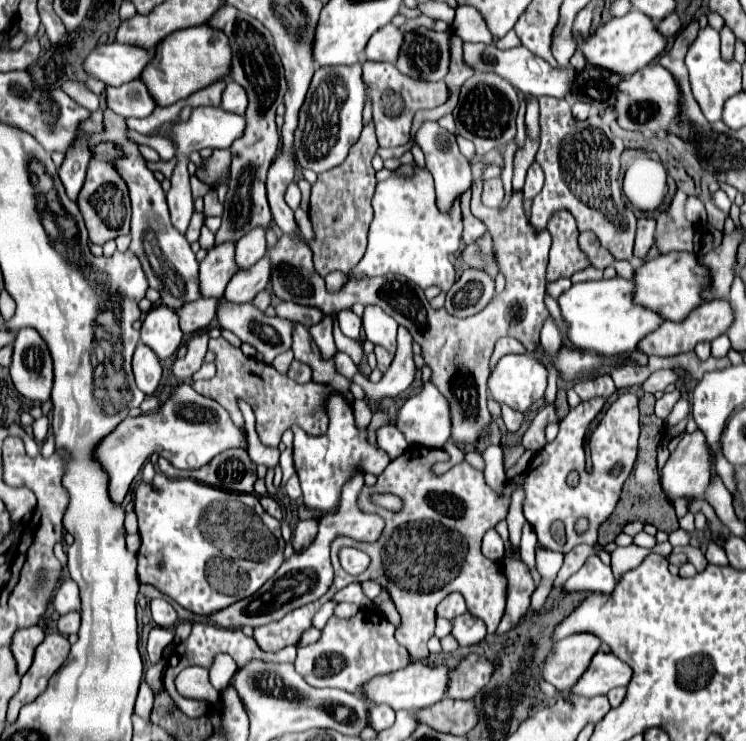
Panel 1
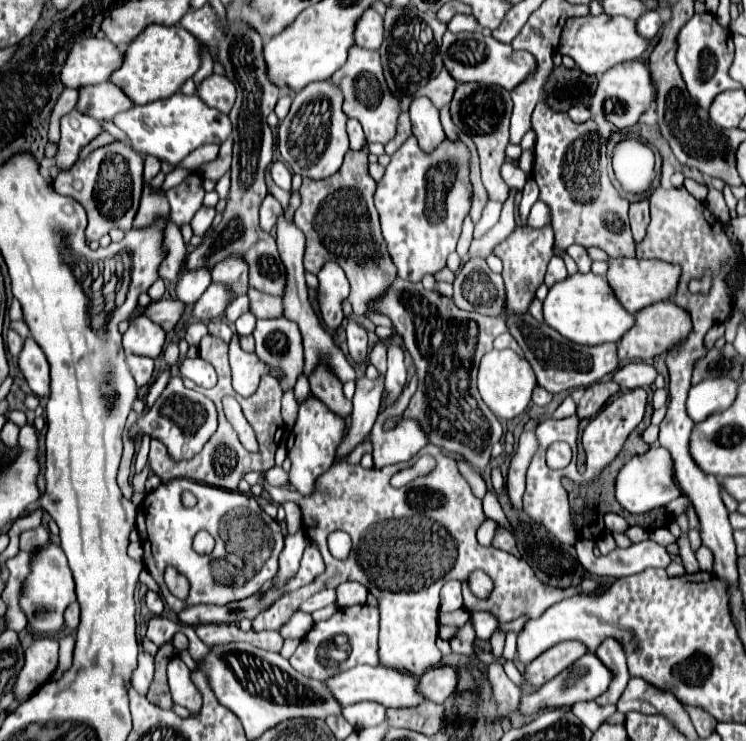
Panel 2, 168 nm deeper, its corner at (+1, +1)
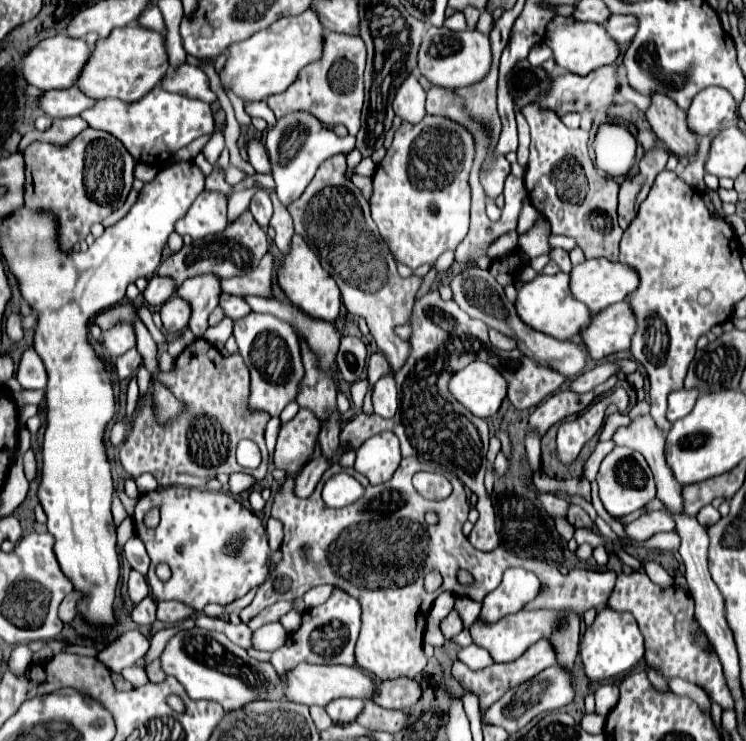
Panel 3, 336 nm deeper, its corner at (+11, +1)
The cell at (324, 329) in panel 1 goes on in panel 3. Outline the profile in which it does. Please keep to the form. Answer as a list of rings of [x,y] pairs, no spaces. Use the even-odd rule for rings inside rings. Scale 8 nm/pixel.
[[[300,235],[292,237],[290,251],[284,255],[282,263],[276,269],[276,283],[278,283],[278,287],[282,287],[286,299],[292,305],[300,307],[304,313],[318,317],[318,319],[326,319],[326,321],[334,321],[338,317],[340,289],[338,289],[336,281],[328,275],[328,271],[322,269],[314,251],[308,247],[308,243],[304,243],[304,239]]]

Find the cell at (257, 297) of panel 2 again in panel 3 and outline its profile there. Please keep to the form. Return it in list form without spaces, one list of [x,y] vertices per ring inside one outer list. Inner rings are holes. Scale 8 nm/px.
[[[222,293],[218,305],[222,307],[224,315],[230,317],[230,319],[240,319],[240,317],[244,317],[244,315],[250,313],[250,307],[246,305],[246,301],[242,297],[236,297],[236,295]]]

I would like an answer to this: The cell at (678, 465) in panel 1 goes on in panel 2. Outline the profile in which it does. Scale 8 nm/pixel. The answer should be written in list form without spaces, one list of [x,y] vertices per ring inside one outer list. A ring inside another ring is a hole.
[[[652,447],[644,455],[632,457],[618,473],[616,479],[616,499],[630,513],[648,513],[656,507],[668,505],[672,499],[680,497],[682,491],[674,483],[674,463],[670,459],[670,451],[664,447]]]

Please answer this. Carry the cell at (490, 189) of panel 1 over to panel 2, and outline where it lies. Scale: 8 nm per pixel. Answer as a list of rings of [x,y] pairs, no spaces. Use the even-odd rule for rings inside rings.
[[[458,83],[454,99],[450,103],[450,115],[454,125],[468,133],[478,149],[480,155],[480,169],[482,169],[482,183],[488,191],[492,201],[504,203],[508,199],[508,185],[500,177],[500,165],[504,163],[504,149],[508,145],[508,125],[512,113],[512,97],[510,91],[498,85],[484,85],[484,83]]]

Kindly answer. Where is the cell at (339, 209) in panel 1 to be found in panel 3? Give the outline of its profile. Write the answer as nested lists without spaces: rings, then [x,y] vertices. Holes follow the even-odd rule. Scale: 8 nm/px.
[[[342,153],[326,159],[300,199],[288,205],[294,219],[294,229],[306,243],[318,253],[322,267],[334,277],[342,291],[342,301],[352,315],[360,315],[368,321],[370,333],[388,359],[392,371],[400,369],[410,351],[410,343],[400,339],[394,329],[406,325],[412,317],[414,295],[422,279],[402,279],[396,271],[396,263],[388,245],[382,241],[376,223],[370,217],[368,201],[362,197],[360,189],[346,179],[346,157]]]

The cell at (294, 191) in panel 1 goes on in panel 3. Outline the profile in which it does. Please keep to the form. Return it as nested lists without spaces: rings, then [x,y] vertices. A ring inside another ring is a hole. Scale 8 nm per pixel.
[[[250,139],[246,145],[248,161],[256,169],[256,173],[270,173],[270,159],[264,143],[260,139]]]

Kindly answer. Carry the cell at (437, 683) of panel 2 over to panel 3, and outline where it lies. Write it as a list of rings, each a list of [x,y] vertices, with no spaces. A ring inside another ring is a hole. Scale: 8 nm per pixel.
[[[388,679],[378,685],[374,703],[384,709],[412,709],[420,699],[420,685],[414,679]]]

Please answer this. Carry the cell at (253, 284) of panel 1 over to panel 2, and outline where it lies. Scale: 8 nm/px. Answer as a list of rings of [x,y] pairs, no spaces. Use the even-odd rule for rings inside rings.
[[[212,283],[206,293],[194,303],[194,317],[210,323],[212,319],[224,315],[226,307],[230,305],[230,291],[226,291],[226,287],[218,287],[218,283]]]

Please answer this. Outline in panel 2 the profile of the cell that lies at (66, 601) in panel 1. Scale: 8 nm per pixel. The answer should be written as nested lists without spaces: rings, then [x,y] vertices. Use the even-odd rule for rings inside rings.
[[[50,543],[48,547],[34,553],[34,557],[32,557],[32,573],[28,575],[28,579],[24,583],[24,589],[20,595],[20,607],[28,615],[28,625],[34,631],[54,633],[54,631],[60,631],[60,627],[64,625],[62,613],[74,601],[76,601],[74,579],[72,579],[72,571],[68,567],[66,555],[62,553],[62,549],[58,545]]]

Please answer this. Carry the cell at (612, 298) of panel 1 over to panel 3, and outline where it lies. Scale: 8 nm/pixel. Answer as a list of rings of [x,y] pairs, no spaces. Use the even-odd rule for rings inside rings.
[[[560,271],[556,275],[536,275],[532,281],[524,283],[518,289],[518,295],[514,301],[514,307],[516,307],[516,313],[520,315],[520,319],[528,327],[534,327],[536,331],[542,331],[560,341],[568,341],[572,335],[580,333],[580,329],[590,321],[592,313],[584,307],[584,303],[576,301],[570,295],[568,281],[570,281],[570,277]]]

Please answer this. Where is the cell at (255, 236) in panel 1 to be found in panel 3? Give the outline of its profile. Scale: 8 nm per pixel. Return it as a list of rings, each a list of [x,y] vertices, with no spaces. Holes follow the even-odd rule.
[[[200,275],[186,279],[176,295],[192,305],[192,315],[188,321],[188,327],[194,331],[196,337],[202,337],[208,329],[208,315],[218,305],[220,297],[220,279],[216,275]]]

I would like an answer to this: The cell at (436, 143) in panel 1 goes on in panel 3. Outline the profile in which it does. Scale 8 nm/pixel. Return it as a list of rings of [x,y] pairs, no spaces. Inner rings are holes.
[[[408,75],[408,79],[404,79],[404,83],[400,85],[400,91],[396,91],[396,99],[392,101],[392,107],[400,119],[418,123],[426,115],[424,101],[426,101],[426,91],[422,89],[418,77]]]

